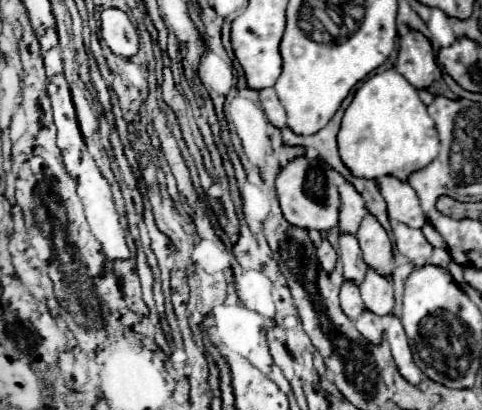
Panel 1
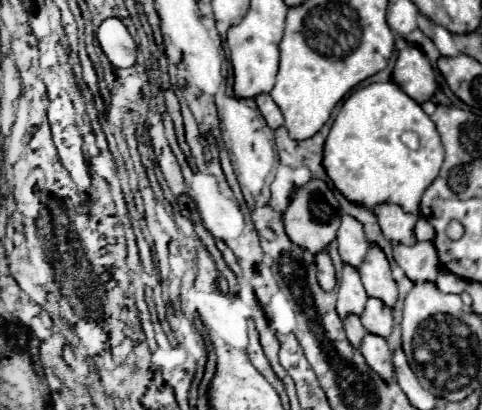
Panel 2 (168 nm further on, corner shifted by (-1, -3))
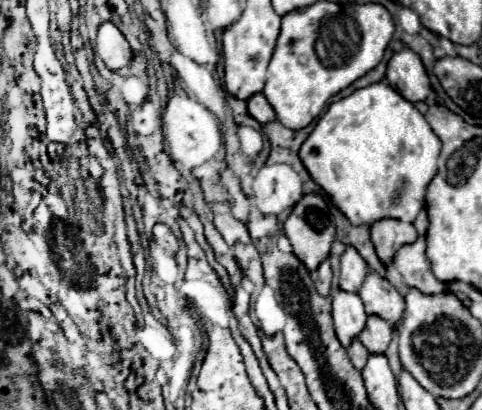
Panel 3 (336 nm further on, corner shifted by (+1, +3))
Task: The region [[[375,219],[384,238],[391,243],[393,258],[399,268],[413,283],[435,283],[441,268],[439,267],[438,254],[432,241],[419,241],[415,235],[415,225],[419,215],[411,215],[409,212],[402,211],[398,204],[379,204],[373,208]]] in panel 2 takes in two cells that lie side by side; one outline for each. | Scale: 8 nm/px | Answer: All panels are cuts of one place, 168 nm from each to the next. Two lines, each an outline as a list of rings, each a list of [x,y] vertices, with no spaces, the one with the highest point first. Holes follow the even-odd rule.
[[[379,204],[373,208],[375,219],[384,238],[390,243],[414,246],[419,240],[415,235],[415,225],[419,215],[411,215],[402,211],[398,204]]]
[[[419,241],[414,246],[391,243],[393,258],[413,283],[435,283],[441,268],[432,241]]]

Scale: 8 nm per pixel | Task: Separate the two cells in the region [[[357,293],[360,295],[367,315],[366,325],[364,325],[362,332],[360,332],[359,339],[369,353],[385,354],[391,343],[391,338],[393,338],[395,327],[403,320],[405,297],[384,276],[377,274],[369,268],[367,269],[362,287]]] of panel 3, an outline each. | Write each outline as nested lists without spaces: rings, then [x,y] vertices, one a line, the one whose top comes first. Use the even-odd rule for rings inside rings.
[[[368,268],[357,293],[364,304],[366,315],[377,314],[377,317],[395,327],[403,320],[405,297],[381,274]]]
[[[370,314],[367,315],[366,325],[360,332],[359,339],[369,353],[385,354],[394,331],[395,326],[390,325],[383,318],[377,317],[377,314]]]

